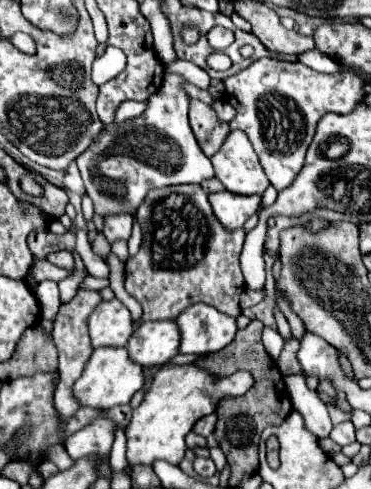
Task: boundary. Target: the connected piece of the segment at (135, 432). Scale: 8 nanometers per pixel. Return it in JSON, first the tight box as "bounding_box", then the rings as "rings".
{"bounding_box":[125,365,255,465],"rings":[[[161,365],[155,373],[151,391],[133,411],[131,423],[125,429],[129,465],[151,465],[155,459],[179,465],[187,449],[185,435],[193,429],[193,425],[201,417],[215,413],[221,399],[245,395],[253,383],[255,381],[249,371],[235,371],[229,377],[215,377],[197,365]]]}

